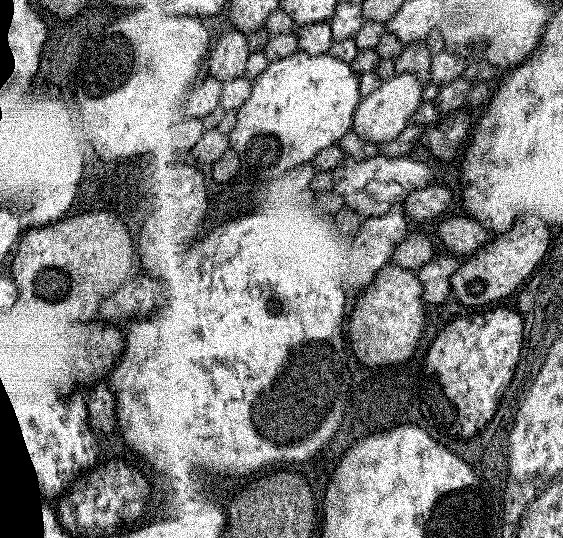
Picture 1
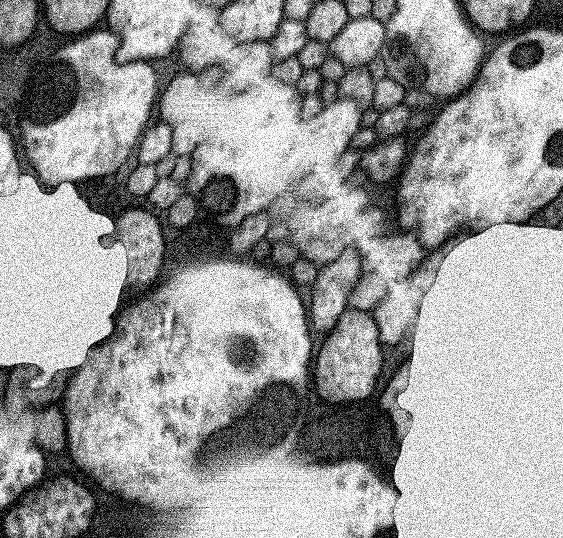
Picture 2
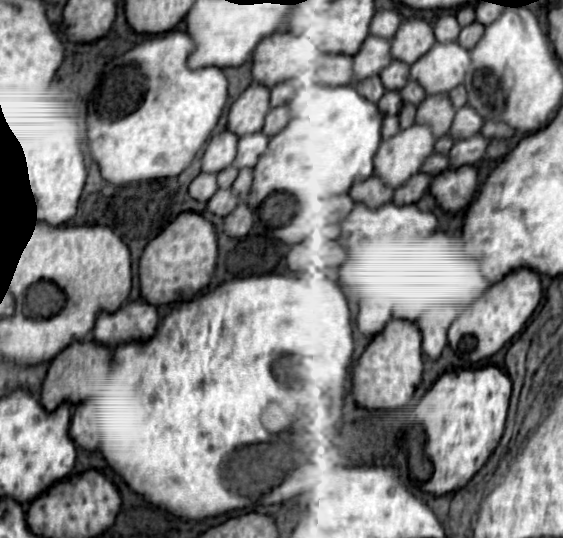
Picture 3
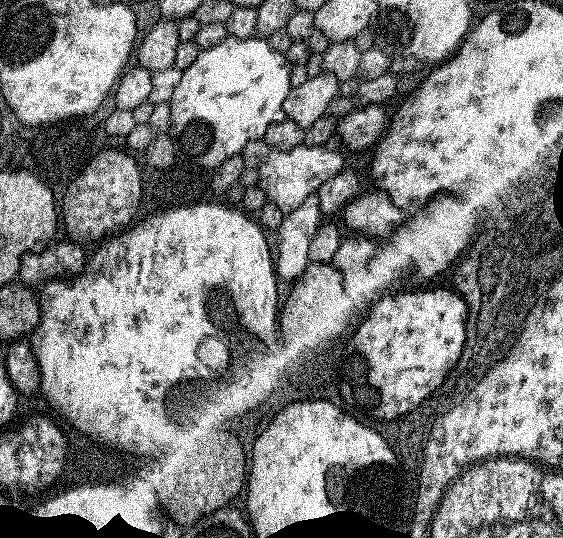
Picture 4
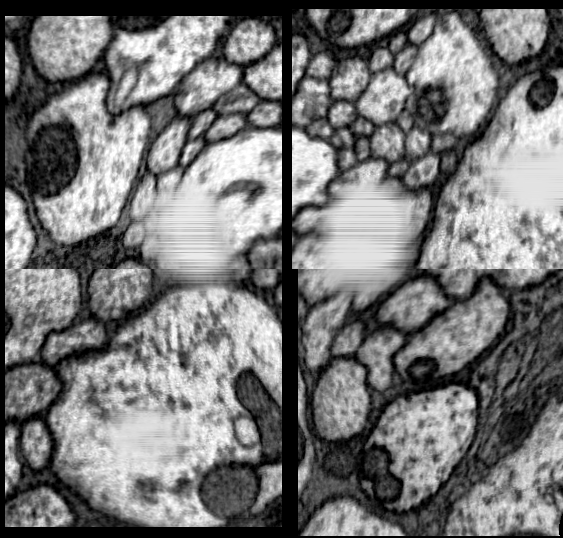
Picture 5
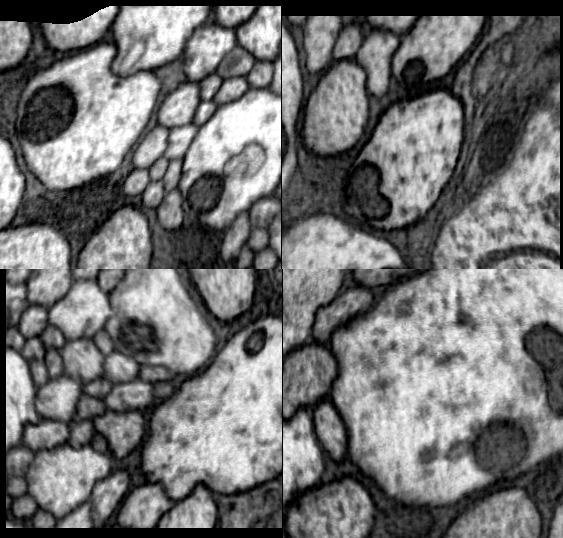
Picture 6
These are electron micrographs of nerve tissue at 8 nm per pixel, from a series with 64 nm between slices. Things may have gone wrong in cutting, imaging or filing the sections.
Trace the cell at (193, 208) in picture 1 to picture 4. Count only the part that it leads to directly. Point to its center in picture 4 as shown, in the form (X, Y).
(105, 200)

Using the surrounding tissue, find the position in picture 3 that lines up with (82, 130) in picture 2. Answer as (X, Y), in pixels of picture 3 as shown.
(149, 130)

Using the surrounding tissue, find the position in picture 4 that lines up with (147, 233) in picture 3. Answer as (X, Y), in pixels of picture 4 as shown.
(68, 174)

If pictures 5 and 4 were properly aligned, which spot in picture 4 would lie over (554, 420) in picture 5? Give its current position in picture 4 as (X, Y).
(548, 333)

